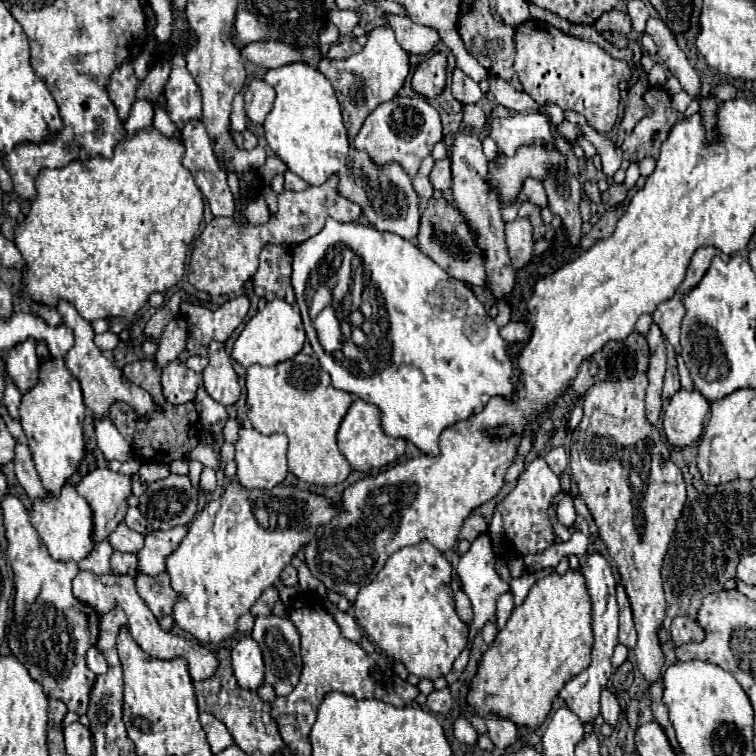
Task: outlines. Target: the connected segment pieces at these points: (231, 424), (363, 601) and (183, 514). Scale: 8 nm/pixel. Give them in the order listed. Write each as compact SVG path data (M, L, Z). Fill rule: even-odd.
M228 418L226 426L224 426L224 440L236 442L238 440L238 428L242 428L242 422L238 418Z
M422 540L392 554L378 578L362 588L354 602L354 616L366 634L418 678L446 676L452 662L468 648L468 626L454 610L450 578L450 562L428 540Z
M170 474L164 480L148 484L148 490L140 496L140 508L142 516L152 524L154 530L170 530L174 526L188 524L196 510L198 510L198 490L190 484L188 476L176 476Z

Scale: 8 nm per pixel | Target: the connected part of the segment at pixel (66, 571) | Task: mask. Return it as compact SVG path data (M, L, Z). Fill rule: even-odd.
M6 494L2 498L2 514L4 514L4 528L6 528L6 540L8 540L8 560L14 570L14 586L16 586L16 598L14 598L14 620L10 624L10 634L8 634L8 646L12 654L28 668L30 676L38 680L44 686L46 696L62 700L70 712L76 712L78 716L86 714L88 708L88 696L92 690L92 684L96 680L96 674L88 670L86 666L86 652L90 646L96 644L98 638L98 614L78 602L72 596L72 578L78 572L76 562L58 562L50 558L40 534L30 522L30 516L20 502L20 498Z

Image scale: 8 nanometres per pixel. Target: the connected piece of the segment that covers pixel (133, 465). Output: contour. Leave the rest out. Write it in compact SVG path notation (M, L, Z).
M128 460L128 462L110 462L110 468L122 472L122 474L134 474L140 466L136 460Z

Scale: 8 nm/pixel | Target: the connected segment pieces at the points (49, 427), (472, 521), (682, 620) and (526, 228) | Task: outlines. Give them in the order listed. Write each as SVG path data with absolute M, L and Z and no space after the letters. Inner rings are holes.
M50 358L40 364L38 384L22 396L20 424L28 436L28 446L36 472L46 492L58 496L66 480L76 472L84 458L84 436L82 426L86 418L86 406L78 380L66 370L62 358Z
M470 514L470 516L464 520L458 538L460 538L460 540L474 542L480 534L486 534L486 530L488 530L488 522L484 520L484 516L482 516L482 514Z
M678 616L672 620L672 628L670 628L670 636L674 646L682 646L688 642L702 642L704 640L704 632L702 626L690 618L690 616Z
M516 218L514 222L506 224L506 244L508 254L514 268L522 268L530 262L534 252L534 238L532 238L532 224L526 218Z

